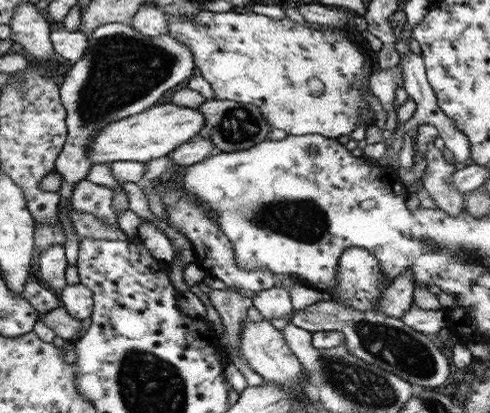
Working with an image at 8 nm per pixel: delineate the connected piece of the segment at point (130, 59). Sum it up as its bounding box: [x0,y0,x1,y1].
[56,23,195,207]

